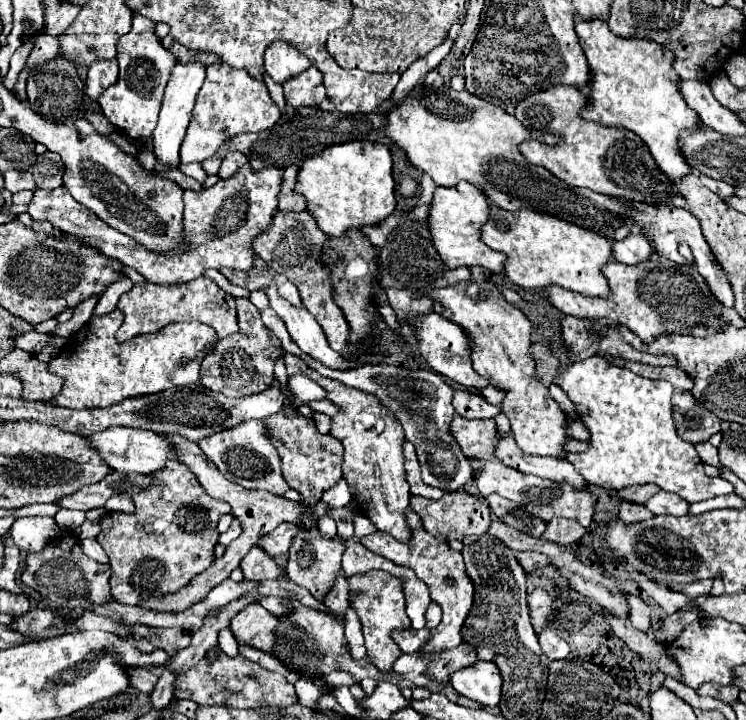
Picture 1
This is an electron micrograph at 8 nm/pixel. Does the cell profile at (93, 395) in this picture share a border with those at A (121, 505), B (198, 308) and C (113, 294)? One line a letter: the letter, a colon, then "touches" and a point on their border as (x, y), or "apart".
A: apart
B: touches (160, 328)
C: touches (105, 313)

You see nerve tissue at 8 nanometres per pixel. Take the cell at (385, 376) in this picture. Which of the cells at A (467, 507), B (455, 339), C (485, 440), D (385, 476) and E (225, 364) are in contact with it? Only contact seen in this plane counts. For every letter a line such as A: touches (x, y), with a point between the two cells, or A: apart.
A: touches (453, 491)
B: touches (432, 370)
C: touches (455, 439)
D: touches (352, 387)
E: touches (271, 331)

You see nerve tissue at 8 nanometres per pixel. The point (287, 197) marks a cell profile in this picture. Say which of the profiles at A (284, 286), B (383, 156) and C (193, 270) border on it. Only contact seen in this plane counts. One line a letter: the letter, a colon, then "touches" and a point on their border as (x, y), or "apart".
A: apart
B: touches (298, 192)
C: touches (279, 190)

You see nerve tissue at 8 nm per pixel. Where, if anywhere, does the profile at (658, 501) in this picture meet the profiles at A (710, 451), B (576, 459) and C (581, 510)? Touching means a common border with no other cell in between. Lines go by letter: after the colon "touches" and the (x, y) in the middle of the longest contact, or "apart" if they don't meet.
A: apart
B: touches (676, 494)
C: apart

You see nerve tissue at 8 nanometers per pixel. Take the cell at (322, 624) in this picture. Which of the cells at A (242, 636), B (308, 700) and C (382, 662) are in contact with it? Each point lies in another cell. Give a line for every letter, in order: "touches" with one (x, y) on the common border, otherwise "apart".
A: touches (276, 635)
B: touches (313, 682)
C: touches (375, 664)

